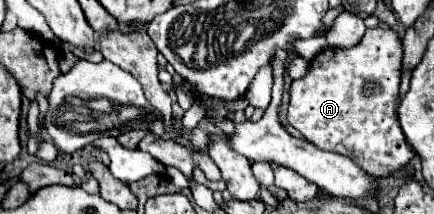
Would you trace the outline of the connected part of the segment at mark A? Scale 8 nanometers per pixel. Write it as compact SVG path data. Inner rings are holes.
M383 27L367 29L363 39L351 49L327 47L311 61L309 73L303 79L293 81L291 85L291 101L287 113L289 125L293 125L307 141L325 151L347 155L349 159L359 159L357 161L359 167L367 169L367 173L373 177L387 177L389 173L399 171L415 153L407 145L395 115L399 81L401 81L399 77L401 57L403 49L397 33L393 29Z

